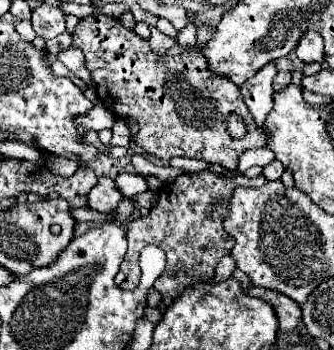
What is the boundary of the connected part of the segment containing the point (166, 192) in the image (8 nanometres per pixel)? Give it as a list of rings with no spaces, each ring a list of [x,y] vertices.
[[[183,173],[171,183],[163,183],[159,189],[159,201],[151,209],[147,217],[131,219],[127,225],[129,251],[121,269],[115,277],[121,289],[133,289],[137,285],[137,259],[139,251],[145,245],[157,245],[167,253],[167,267],[163,275],[153,283],[153,287],[171,299],[183,295],[187,287],[209,281],[215,275],[215,267],[221,257],[231,253],[233,239],[221,229],[221,221],[225,219],[225,201],[233,195],[233,189],[239,185],[245,187],[261,187],[267,179],[263,175],[255,179],[247,179],[245,175],[237,175],[235,179],[223,179],[215,173]]]

